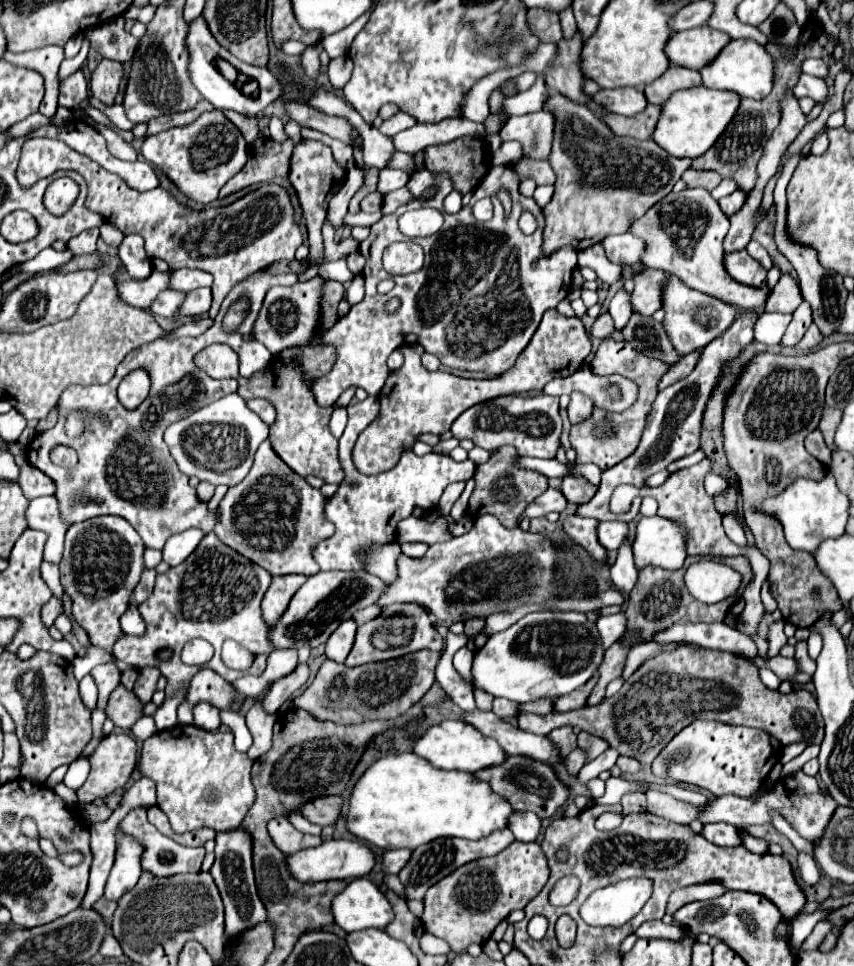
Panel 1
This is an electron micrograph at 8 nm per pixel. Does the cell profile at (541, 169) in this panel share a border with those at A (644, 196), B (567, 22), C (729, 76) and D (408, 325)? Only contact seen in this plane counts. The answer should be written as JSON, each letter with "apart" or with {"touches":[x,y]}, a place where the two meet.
{"A":{"touches":[554,172]},"B":"apart","C":"apart","D":{"touches":[515,173]}}

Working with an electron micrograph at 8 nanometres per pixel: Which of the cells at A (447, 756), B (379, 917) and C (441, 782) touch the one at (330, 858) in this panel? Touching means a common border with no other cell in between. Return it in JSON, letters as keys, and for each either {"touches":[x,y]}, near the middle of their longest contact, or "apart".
{"A":"apart","B":{"touches":[359,877]},"C":{"touches":[362,840]}}

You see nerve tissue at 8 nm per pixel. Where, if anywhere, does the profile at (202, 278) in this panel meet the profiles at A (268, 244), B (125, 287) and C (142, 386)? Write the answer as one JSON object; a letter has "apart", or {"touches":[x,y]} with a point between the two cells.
{"A":{"touches":[201,269]},"B":{"touches":[169,279]},"C":"apart"}

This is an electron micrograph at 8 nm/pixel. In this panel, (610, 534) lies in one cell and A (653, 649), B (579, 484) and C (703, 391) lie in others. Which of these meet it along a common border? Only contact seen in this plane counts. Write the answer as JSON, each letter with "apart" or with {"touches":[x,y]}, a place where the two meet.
{"A":"apart","B":"apart","C":{"touches":[614,520]}}

